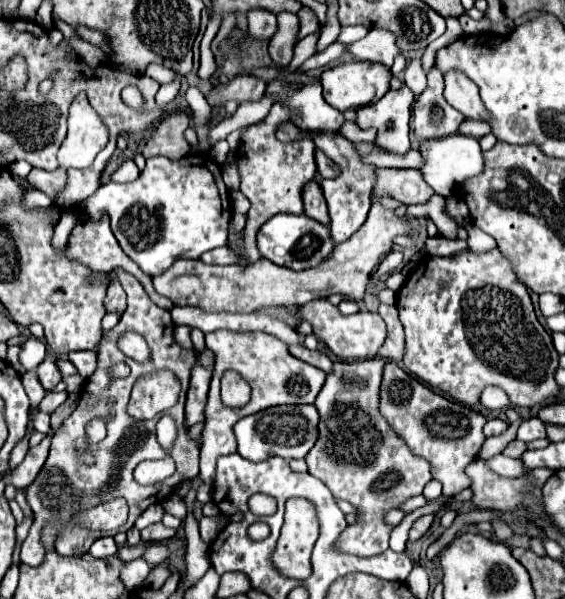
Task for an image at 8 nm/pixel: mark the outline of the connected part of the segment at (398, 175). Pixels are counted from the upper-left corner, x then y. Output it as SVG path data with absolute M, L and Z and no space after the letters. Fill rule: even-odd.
M377 168L377 182L373 194L397 198L403 204L423 204L435 192L423 180L421 170L393 170L393 168Z

